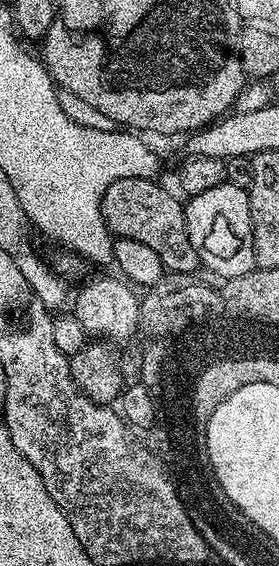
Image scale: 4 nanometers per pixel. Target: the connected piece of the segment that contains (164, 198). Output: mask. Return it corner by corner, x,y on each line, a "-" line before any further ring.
147,176
118,178
106,190
102,202
102,214
113,237
134,239
158,254
168,272
192,272
201,267
198,254
190,242
186,230
184,204
176,201
164,188
156,185
155,179

